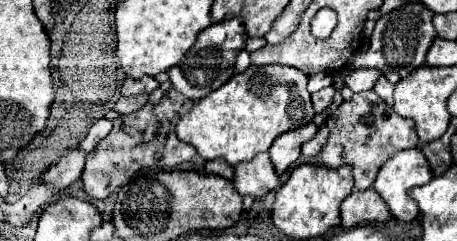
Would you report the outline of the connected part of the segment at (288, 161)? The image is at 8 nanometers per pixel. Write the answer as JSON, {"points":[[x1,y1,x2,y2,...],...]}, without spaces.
{"points":[[312,122,312,124,306,124,304,128,294,128,292,132,284,132,284,136,278,136,272,142,272,148,268,152,278,174,282,174,300,158,300,146,306,140,310,140,316,134,316,130,318,126]]}

